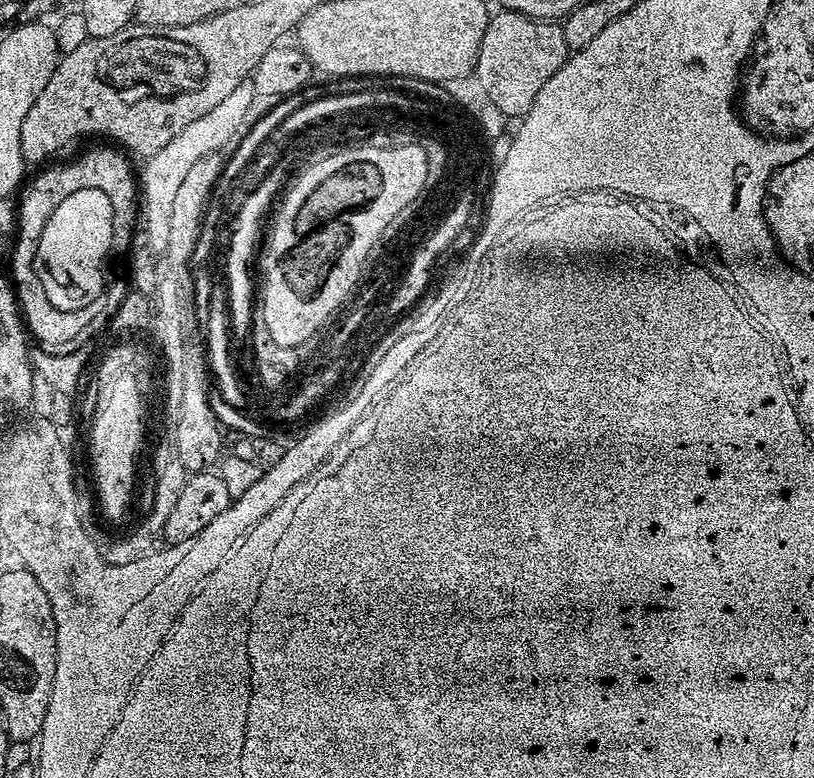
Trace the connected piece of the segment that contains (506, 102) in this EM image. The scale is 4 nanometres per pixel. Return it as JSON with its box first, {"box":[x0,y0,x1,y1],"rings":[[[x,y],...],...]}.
{"box":[474,10,570,118],"rings":[[[500,10],[489,19],[486,26],[486,34],[482,38],[482,46],[478,50],[478,62],[474,80],[480,83],[483,99],[489,100],[500,111],[501,117],[516,116],[522,118],[534,106],[538,98],[538,90],[546,86],[547,80],[554,78],[570,55],[570,49],[564,29],[559,23],[549,22],[547,20],[531,20],[528,16],[523,16],[517,12]]]}

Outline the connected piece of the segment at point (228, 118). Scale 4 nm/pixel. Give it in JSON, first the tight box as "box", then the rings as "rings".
{"box":[142,82,254,192],"rings":[[[245,82],[242,86],[238,86],[234,90],[234,94],[230,94],[230,98],[226,98],[221,105],[214,106],[214,110],[210,114],[198,118],[196,128],[187,128],[182,133],[180,144],[176,144],[176,148],[172,148],[172,156],[168,156],[168,151],[165,148],[164,156],[155,153],[145,163],[148,165],[144,168],[144,176],[142,172],[142,192],[177,192],[176,184],[182,184],[182,180],[195,164],[192,156],[211,156],[219,153],[224,150],[220,148],[226,147],[225,149],[227,149],[237,139],[238,133],[245,127],[249,117],[253,115],[252,100],[254,101],[252,85]]]}

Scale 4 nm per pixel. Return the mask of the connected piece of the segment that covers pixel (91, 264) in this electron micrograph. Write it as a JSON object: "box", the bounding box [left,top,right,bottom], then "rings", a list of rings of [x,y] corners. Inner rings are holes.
{"box":[36,190,115,312],"rings":[[[78,190],[50,214],[36,259],[50,306],[63,312],[84,312],[105,295],[104,267],[108,264],[108,251],[113,251],[115,234],[114,210],[102,190]]]}

